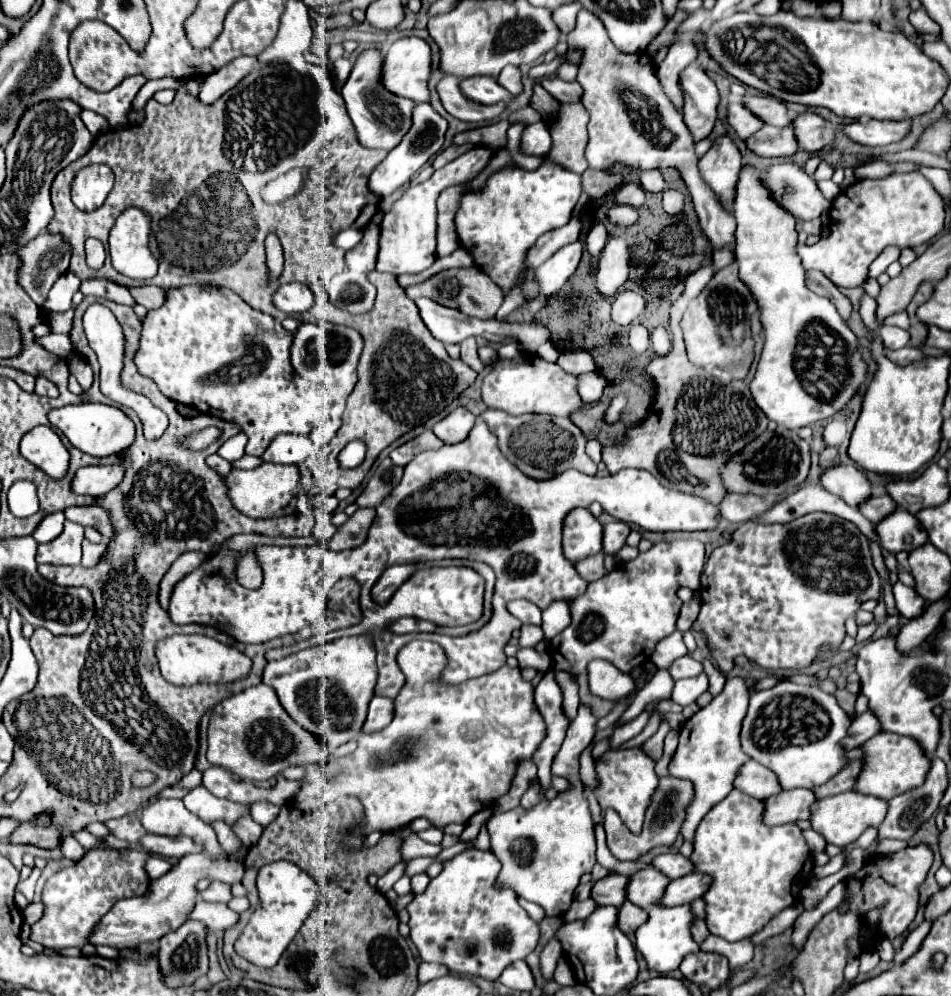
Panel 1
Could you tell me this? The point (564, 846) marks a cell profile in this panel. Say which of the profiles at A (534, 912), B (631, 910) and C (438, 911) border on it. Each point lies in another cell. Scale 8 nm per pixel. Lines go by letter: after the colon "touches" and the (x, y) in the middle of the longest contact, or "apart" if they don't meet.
A: touches (533, 903)
B: apart
C: touches (499, 874)

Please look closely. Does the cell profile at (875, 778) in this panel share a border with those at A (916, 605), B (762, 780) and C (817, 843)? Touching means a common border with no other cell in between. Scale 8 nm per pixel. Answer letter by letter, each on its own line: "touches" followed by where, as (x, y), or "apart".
A: apart
B: apart
C: apart

